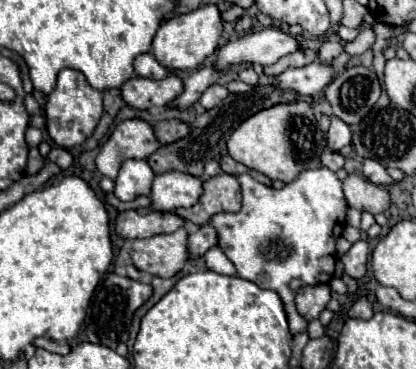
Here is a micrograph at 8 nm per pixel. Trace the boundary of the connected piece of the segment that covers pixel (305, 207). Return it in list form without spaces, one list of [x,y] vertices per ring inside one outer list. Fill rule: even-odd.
[[[316,168],[308,170],[308,174],[300,174],[292,184],[286,184],[280,190],[268,188],[260,182],[256,182],[248,174],[238,176],[242,186],[242,208],[236,214],[216,214],[212,216],[210,224],[218,232],[218,246],[228,256],[228,260],[234,264],[236,274],[244,280],[252,280],[260,288],[272,288],[274,292],[280,292],[280,298],[284,300],[284,308],[288,312],[290,320],[290,332],[292,336],[306,332],[308,322],[296,312],[294,306],[294,290],[290,288],[292,280],[300,280],[302,284],[326,284],[334,276],[334,262],[336,262],[336,250],[334,244],[338,236],[344,230],[346,224],[346,210],[348,202],[342,194],[342,182],[330,168]]]

